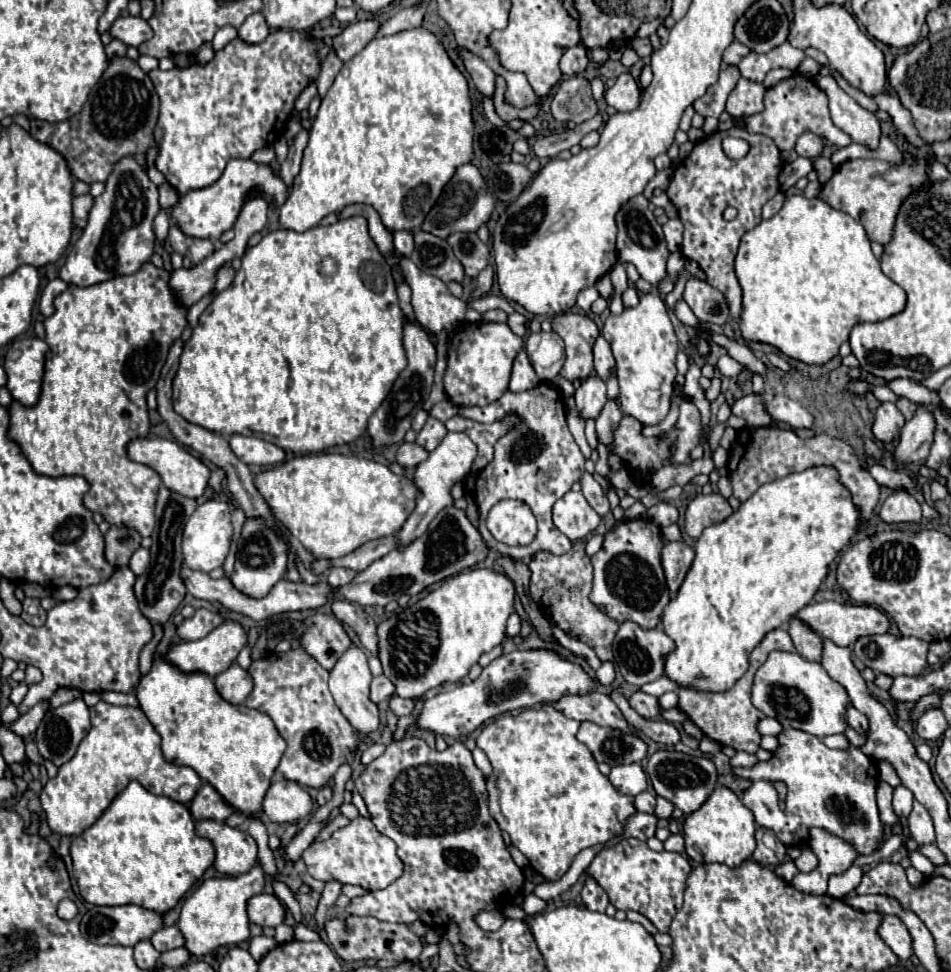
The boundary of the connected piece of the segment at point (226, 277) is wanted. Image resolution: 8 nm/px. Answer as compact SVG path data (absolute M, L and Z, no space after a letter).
M223 265L223 267L219 269L219 273L217 273L217 285L215 285L213 291L215 291L215 293L221 293L225 287L231 285L233 277L235 277L233 267L231 267L231 265Z

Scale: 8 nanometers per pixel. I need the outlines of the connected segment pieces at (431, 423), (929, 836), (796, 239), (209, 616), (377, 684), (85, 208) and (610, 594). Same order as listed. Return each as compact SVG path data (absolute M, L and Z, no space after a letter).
M429 417L427 423L423 425L423 429L417 433L415 443L421 445L421 447L425 447L425 451L433 451L441 443L441 439L445 437L445 433L447 433L445 425L441 421Z
M919 801L913 803L913 811L911 811L907 823L909 823L911 837L919 845L925 845L925 843L933 843L935 841L935 831L933 831L931 815L929 815L929 811Z
M789 195L789 197L785 197L785 203L783 203L781 211L775 217L763 219L755 229L751 229L751 231L747 231L743 235L741 245L739 245L739 253L737 253L737 259L735 259L735 273L737 273L739 285L743 289L743 313L741 313L741 323L739 323L741 335L745 339L749 339L749 341L769 343L769 345L777 347L783 355L787 355L787 357L791 357L795 361L803 361L807 365L825 365L827 361L831 361L839 353L841 343L849 339L849 333L851 333L851 329L857 323L883 321L887 317L893 317L893 315L901 313L905 309L905 303L907 303L907 293L881 271L881 265L879 265L877 257L871 251L871 241L869 241L863 225L857 223L851 215L829 207L825 201L821 201L821 199L807 199L803 195Z
M197 609L191 619L185 619L177 627L177 633L183 641L197 641L197 639L203 639L207 633L211 633L215 627L219 627L223 621L225 617L217 611Z
M379 675L379 677L373 677L373 683L371 683L371 699L375 703L391 697L395 693L395 687L393 683L385 677L385 675Z
M89 193L75 197L75 201L73 201L73 215L75 215L73 223L75 223L75 227L81 227L81 229L85 227L91 207L93 207L93 197Z
M651 519L623 521L605 537L599 553L591 557L595 567L591 601L613 621L633 621L643 629L655 629L661 623L665 605L671 601L661 567L661 529Z

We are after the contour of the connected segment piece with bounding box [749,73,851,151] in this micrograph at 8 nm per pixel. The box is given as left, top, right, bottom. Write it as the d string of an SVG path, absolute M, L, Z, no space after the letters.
M795 73L793 77L787 77L779 81L775 87L767 89L765 111L749 117L749 133L763 133L771 137L781 151L785 151L785 149L793 149L797 137L805 131L813 131L819 137L825 137L835 147L847 147L851 143L849 137L839 127L833 125L829 117L825 93L817 85L813 85L811 79L803 77L801 73Z

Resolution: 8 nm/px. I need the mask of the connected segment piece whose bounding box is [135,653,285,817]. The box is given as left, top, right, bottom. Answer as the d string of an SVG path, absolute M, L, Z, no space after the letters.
M159 653L153 655L151 671L141 677L135 695L159 733L169 763L195 769L243 815L261 811L265 791L285 751L285 741L265 713L221 699L209 675L183 673Z

